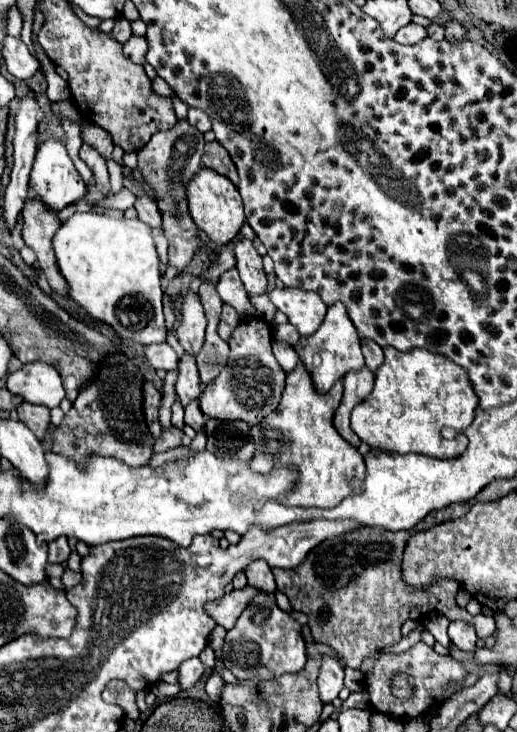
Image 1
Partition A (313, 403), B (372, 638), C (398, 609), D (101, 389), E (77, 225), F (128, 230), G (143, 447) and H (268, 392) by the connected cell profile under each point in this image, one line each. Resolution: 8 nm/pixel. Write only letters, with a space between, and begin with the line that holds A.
A
B C
D G
E F
H

